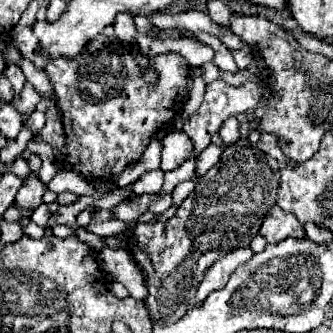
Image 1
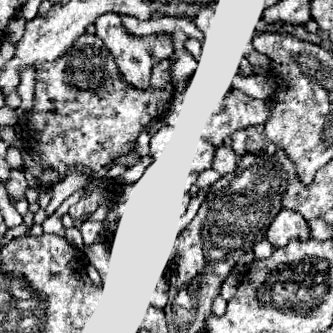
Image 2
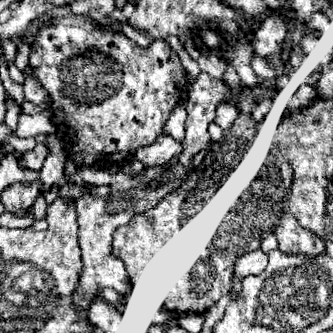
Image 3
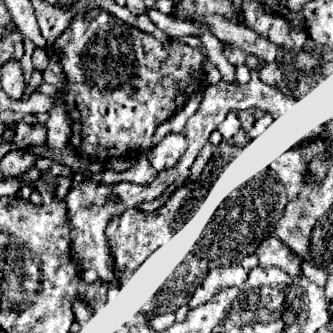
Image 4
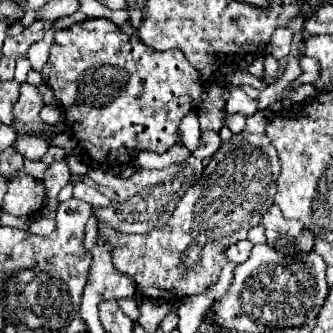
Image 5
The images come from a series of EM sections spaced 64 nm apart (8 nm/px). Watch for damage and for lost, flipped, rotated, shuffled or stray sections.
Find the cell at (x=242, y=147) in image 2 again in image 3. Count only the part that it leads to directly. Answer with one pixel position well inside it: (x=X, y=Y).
(x=227, y=114)

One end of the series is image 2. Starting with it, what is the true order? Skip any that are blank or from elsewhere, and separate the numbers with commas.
2, 1, 4, 3, 5

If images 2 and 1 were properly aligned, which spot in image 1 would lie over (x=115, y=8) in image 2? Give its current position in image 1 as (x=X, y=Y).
(x=134, y=15)

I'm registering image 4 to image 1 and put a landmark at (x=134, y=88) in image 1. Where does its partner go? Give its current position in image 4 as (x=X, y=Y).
(x=141, y=76)

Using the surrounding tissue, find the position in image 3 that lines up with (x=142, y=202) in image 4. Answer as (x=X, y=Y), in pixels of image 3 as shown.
(x=143, y=204)

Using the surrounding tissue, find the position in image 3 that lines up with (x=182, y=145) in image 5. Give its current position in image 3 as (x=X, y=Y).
(x=174, y=140)

